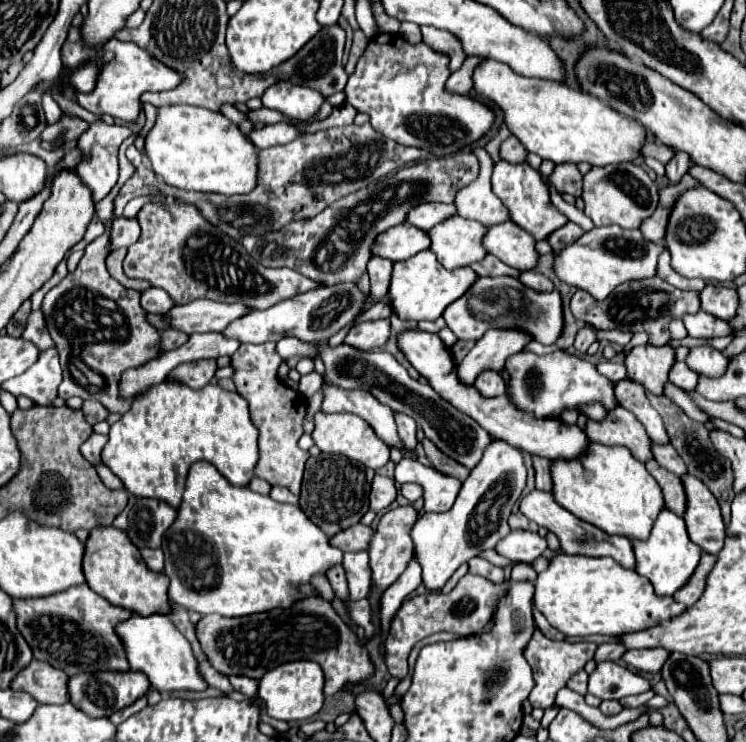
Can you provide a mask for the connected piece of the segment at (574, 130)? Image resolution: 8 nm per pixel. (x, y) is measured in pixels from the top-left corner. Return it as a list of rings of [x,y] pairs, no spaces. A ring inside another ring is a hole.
[[[480,61],[474,69],[472,81],[474,91],[482,99],[492,101],[502,109],[504,123],[510,133],[516,135],[530,153],[536,153],[542,159],[550,159],[554,163],[586,161],[590,165],[622,163],[636,159],[646,141],[644,127],[640,123],[620,115],[604,101],[568,85],[516,75],[500,61]]]

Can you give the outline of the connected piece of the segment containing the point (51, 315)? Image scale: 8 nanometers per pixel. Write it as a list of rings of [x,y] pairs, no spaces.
[[[108,231],[86,245],[76,271],[44,295],[42,313],[64,371],[58,397],[92,399],[100,401],[108,411],[124,413],[132,399],[122,401],[118,397],[120,373],[160,355],[160,333],[146,321],[146,313],[140,307],[140,293],[126,289],[110,277],[104,263],[108,255],[106,245]]]

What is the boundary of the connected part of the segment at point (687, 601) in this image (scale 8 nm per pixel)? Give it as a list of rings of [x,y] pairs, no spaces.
[[[702,553],[702,559],[700,559],[700,565],[696,567],[692,579],[686,583],[686,587],[682,587],[680,591],[676,591],[674,599],[684,603],[686,607],[692,607],[700,595],[704,593],[704,587],[706,587],[706,577],[708,573],[712,571],[712,567],[716,565],[716,557],[714,555],[708,555],[708,553]]]

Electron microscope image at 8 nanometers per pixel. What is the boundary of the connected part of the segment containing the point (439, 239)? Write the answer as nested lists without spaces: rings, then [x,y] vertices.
[[[452,215],[428,231],[430,251],[446,269],[466,267],[486,255],[482,247],[484,231],[482,223]]]

